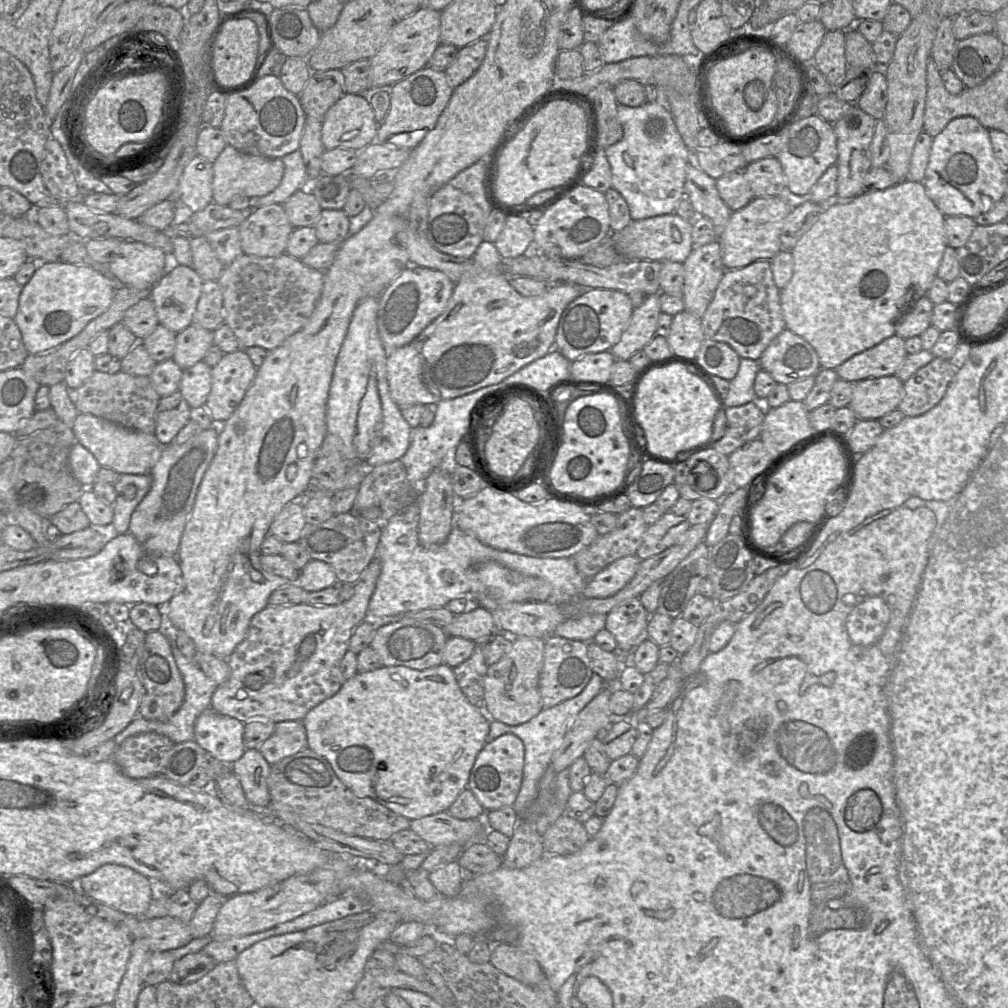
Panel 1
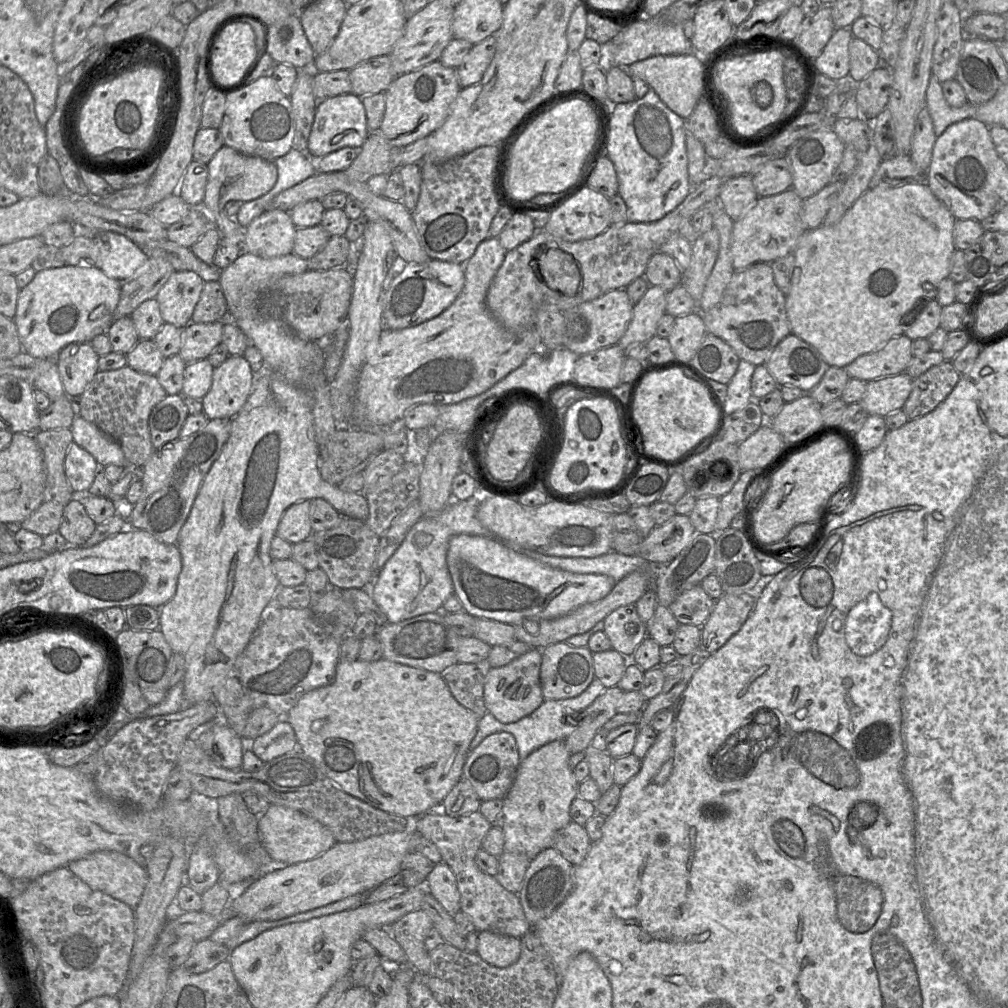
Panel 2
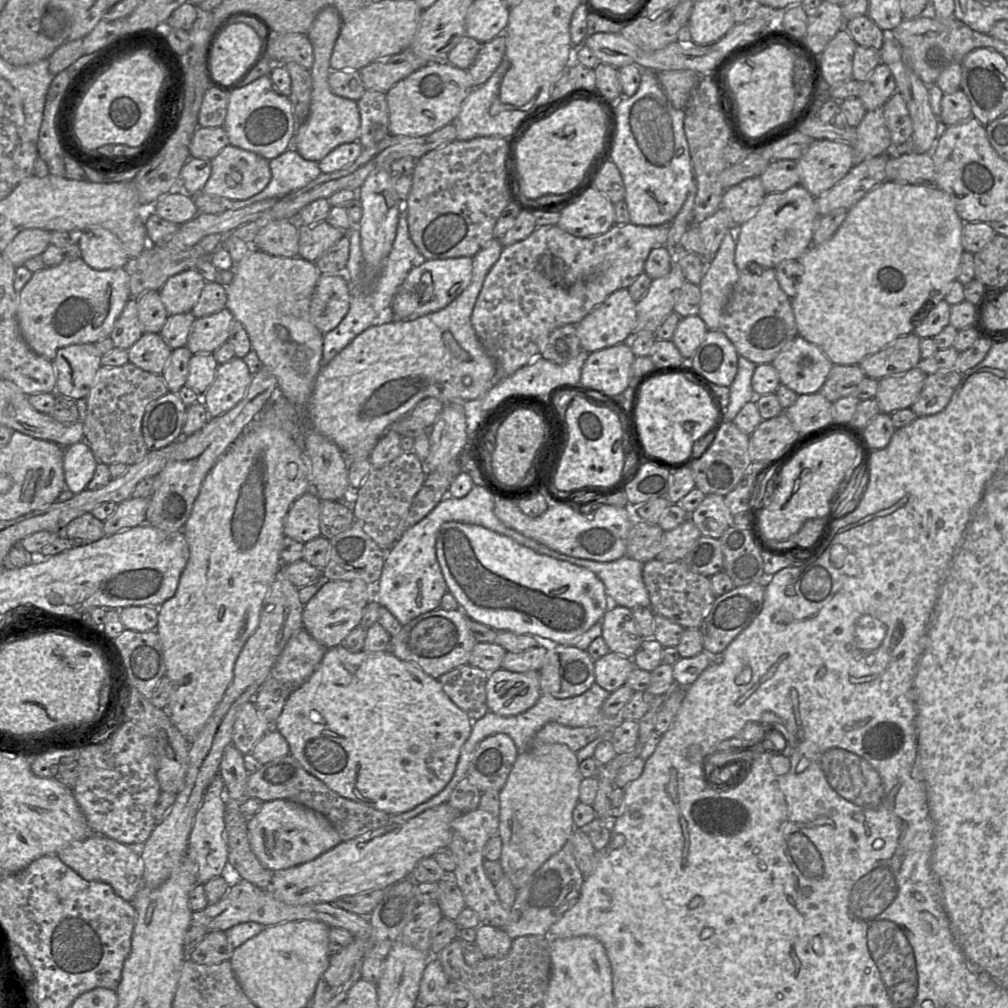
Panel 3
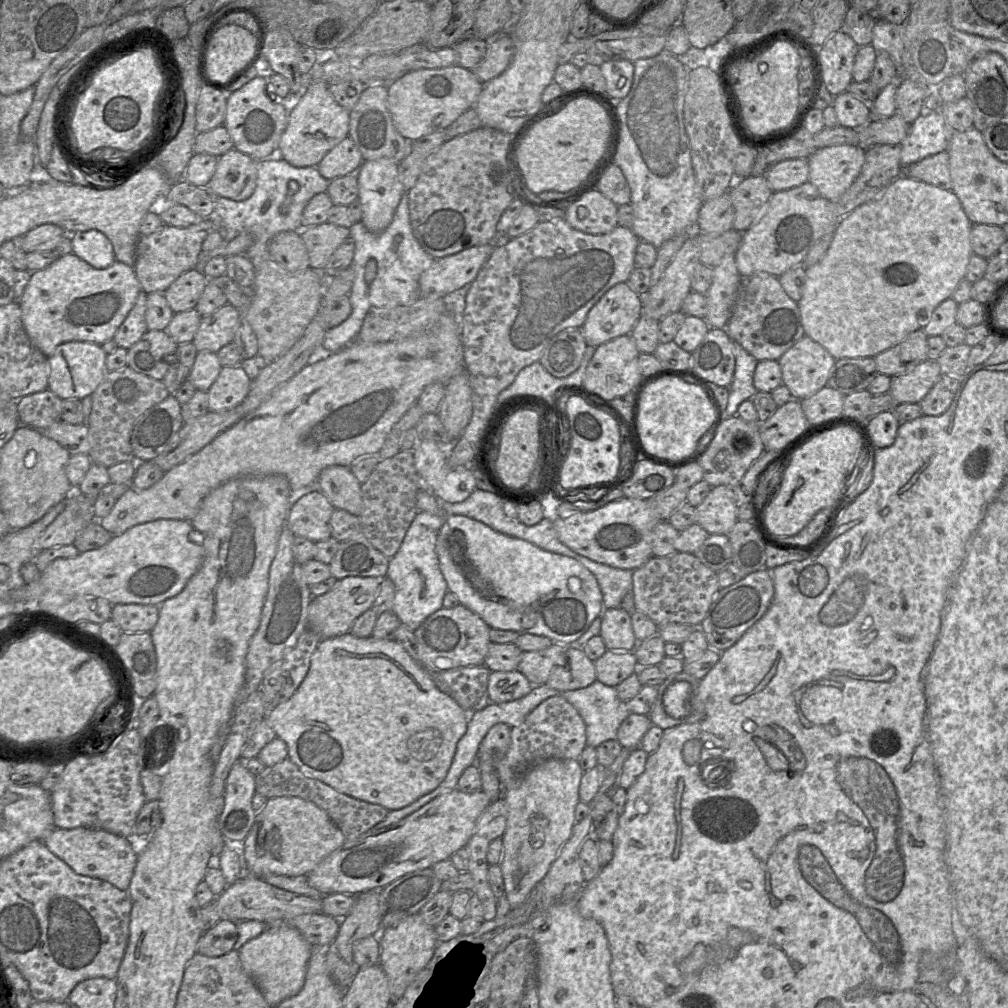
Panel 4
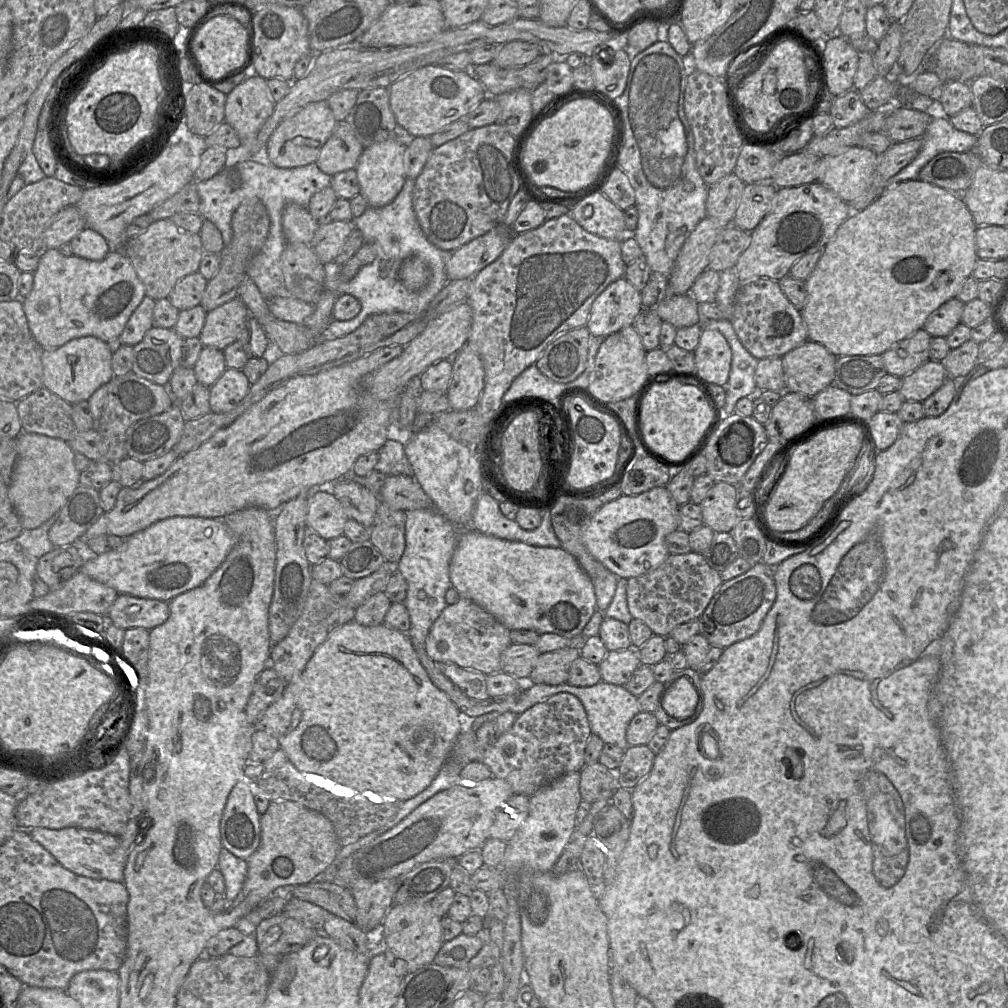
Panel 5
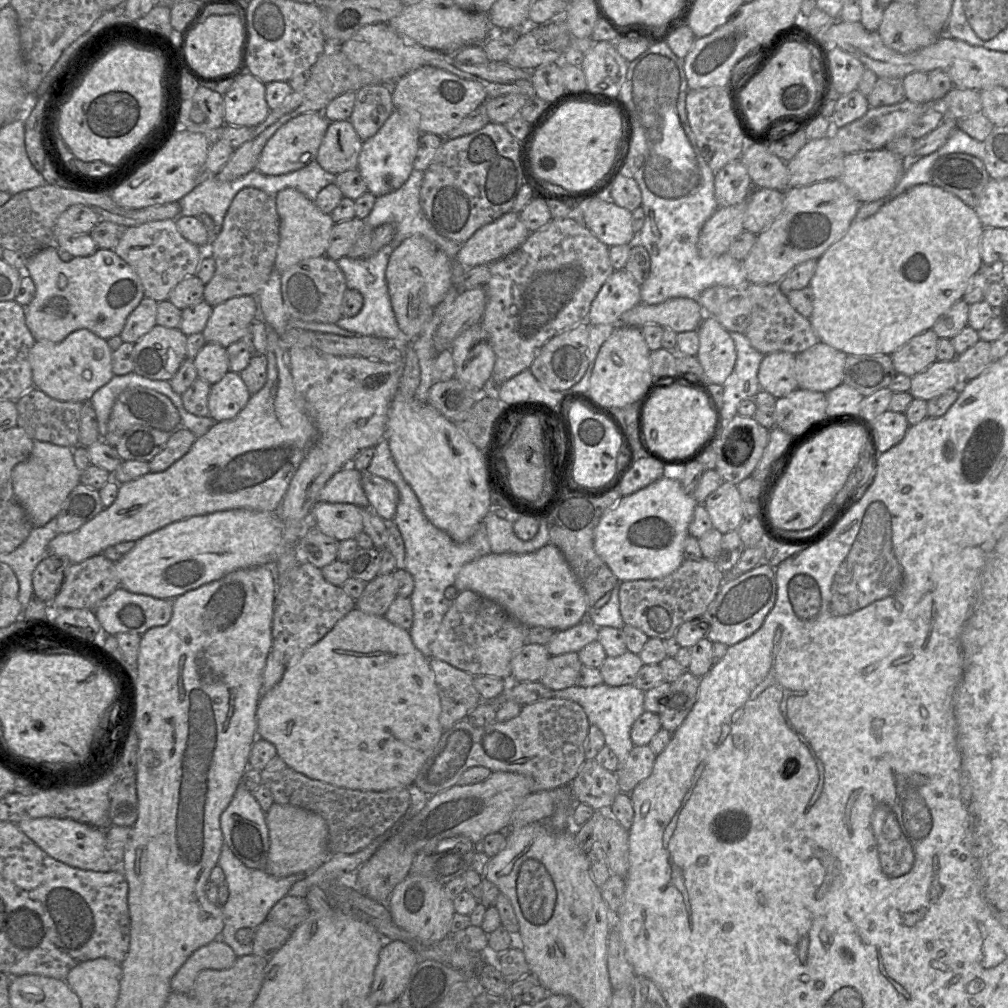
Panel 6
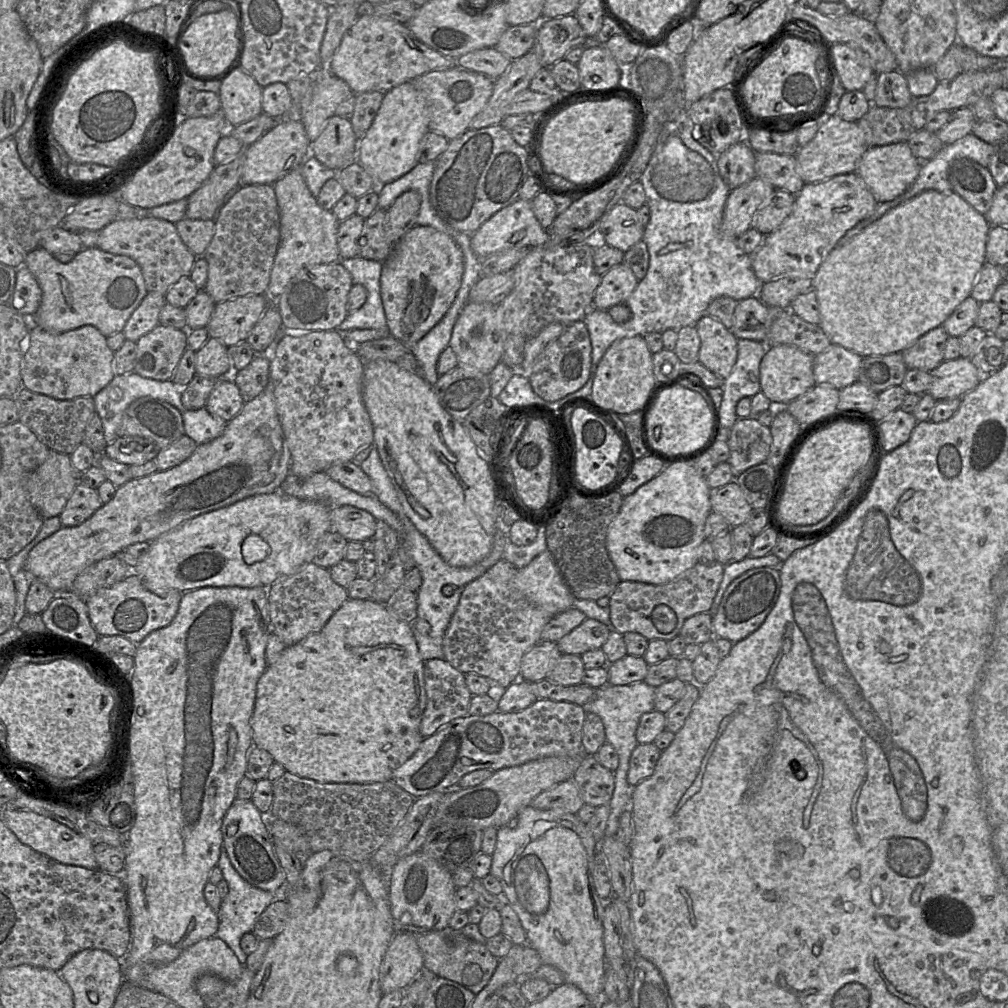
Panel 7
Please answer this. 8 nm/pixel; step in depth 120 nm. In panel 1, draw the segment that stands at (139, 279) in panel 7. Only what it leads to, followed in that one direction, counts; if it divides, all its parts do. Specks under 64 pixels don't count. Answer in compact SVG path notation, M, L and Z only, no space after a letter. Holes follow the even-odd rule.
M62 261L39 262L30 281L23 286L14 321L17 324L29 354L46 353L80 333L93 319L103 314L111 305L116 291L114 277L106 276L91 266Z

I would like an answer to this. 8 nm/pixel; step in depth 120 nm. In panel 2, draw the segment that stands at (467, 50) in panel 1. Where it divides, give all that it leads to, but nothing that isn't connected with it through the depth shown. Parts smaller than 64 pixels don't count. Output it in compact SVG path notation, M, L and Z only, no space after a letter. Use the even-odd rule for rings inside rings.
M489 36L480 43L473 45L463 63L456 68L458 82L461 88L478 83L496 52L495 36Z

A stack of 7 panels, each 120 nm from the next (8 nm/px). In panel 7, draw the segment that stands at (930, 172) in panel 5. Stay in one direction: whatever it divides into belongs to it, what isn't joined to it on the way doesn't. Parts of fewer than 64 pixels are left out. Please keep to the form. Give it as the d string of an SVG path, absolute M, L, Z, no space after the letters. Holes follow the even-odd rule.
M966 157L954 159L949 166L949 181L952 190L978 212L988 212L998 186L987 167Z

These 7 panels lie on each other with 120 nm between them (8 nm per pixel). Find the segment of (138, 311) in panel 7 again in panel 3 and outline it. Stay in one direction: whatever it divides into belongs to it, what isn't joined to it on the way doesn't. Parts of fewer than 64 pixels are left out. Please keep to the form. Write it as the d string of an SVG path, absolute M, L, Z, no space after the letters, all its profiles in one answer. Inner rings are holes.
M130 298L109 336L116 348L129 349L143 334L138 318L137 298Z

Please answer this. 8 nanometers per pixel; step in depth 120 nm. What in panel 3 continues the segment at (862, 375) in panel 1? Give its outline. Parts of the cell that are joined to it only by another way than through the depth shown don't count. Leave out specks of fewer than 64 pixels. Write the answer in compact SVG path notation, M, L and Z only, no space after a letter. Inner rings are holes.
M915 333L903 335L878 352L864 358L858 365L866 377L873 379L903 374L918 367L921 360L920 341L921 338Z

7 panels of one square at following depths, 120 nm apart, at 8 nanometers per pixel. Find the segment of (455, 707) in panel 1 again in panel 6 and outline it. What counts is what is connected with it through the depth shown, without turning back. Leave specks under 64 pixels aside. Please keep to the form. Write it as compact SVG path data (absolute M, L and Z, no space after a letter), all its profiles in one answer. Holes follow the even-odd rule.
M355 607L341 618L322 639L306 649L292 664L286 666L280 682L262 694L256 711L256 720L258 737L272 743L276 747L277 755L289 768L311 779L341 788L386 791L414 786L419 771L433 753L444 732L439 721L440 713L438 689L429 665L429 658L415 647L409 631L392 624L384 616L367 614Z

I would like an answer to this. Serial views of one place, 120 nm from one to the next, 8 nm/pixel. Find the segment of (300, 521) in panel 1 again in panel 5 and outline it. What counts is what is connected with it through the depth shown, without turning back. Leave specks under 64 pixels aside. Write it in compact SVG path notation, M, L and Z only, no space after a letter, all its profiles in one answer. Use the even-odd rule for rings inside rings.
M328 488L316 489L309 494L307 527L327 541L343 535L348 517L339 500Z

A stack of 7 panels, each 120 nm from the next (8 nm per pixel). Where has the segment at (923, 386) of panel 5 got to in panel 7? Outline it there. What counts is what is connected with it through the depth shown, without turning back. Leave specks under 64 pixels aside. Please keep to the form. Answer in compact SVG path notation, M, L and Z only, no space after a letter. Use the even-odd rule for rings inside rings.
M970 358L944 360L929 372L931 383L928 391L936 401L962 398L982 381L979 371Z

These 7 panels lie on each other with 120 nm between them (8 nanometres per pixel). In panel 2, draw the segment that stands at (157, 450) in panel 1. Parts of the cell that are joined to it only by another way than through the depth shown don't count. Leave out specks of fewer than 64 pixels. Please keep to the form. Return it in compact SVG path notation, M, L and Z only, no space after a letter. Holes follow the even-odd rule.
M79 415L74 418L70 430L73 442L89 452L100 467L107 465L127 467L119 443L104 434L94 424Z

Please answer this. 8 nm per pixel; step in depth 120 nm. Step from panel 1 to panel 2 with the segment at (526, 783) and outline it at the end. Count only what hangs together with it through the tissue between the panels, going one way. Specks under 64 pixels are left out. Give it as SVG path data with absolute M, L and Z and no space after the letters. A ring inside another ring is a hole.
M595 677L586 690L580 695L568 699L544 700L543 703L530 715L513 723L502 723L491 713L487 712L481 719L479 719L477 733L470 743L469 753L487 736L498 732L508 732L515 737L519 752L519 761L521 763L529 754L541 746L555 740L564 741L577 728L581 713L583 713L598 696L603 694L605 690L606 688L600 680Z

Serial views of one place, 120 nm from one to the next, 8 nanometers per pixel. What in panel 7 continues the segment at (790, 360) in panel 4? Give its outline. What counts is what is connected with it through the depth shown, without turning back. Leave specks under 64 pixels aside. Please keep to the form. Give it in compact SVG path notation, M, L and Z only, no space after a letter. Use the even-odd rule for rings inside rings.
M831 344L814 356L814 377L818 385L831 385L839 390L858 381L863 357L842 346Z

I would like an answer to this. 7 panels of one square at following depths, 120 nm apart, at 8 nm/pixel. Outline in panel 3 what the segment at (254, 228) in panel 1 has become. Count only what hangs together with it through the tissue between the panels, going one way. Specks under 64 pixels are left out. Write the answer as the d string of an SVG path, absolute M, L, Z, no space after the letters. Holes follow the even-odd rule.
M289 219L272 220L262 227L252 241L254 249L274 256L299 256L298 221Z

